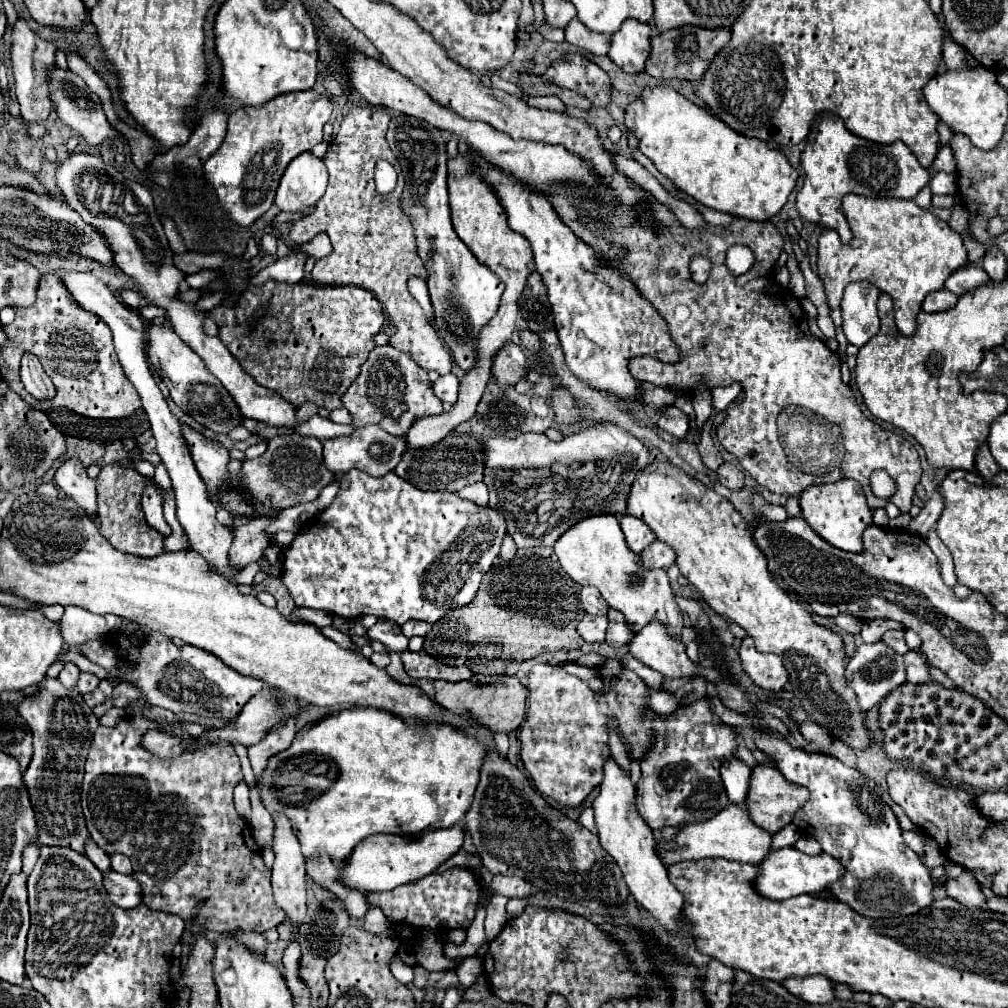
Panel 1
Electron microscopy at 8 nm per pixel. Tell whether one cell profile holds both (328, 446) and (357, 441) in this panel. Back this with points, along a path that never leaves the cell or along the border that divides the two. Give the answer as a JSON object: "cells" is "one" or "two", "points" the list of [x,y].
{"cells":"one","points":[[334,458]]}

